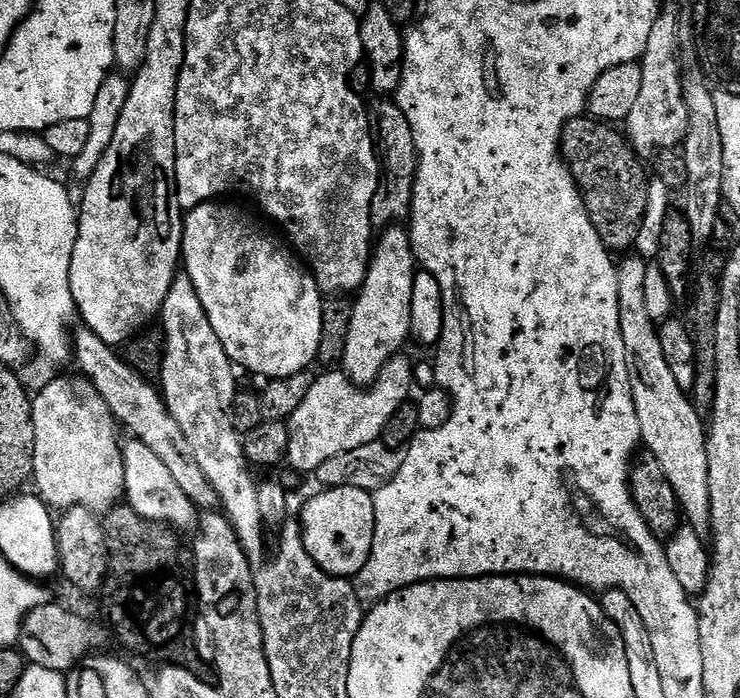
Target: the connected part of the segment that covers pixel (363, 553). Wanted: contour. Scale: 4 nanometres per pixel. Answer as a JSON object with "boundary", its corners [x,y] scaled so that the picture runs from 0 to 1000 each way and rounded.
{"boundary":[[[438,699],[403,741],[411,781],[436,819],[461,828],[478,828],[495,811],[505,777],[504,706],[482,699]]]}

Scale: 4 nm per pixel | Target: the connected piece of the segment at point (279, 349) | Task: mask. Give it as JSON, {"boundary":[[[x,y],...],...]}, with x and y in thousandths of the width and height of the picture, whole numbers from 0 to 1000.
{"boundary":[[[288,289],[274,292],[266,298],[258,299],[249,309],[249,354],[246,357],[246,384],[262,404],[262,415],[268,415],[268,433],[273,433],[273,444],[278,444],[278,456],[284,456],[284,467],[289,467],[289,479],[295,479],[295,490],[305,501],[305,507],[314,514],[315,523],[331,527],[335,533],[342,533],[346,539],[357,539],[362,544],[374,544],[386,542],[392,536],[403,536],[420,529],[428,520],[431,507],[431,487],[435,484],[435,444],[438,430],[435,420],[427,407],[427,400],[422,397],[415,383],[397,365],[396,357],[377,337],[357,338],[351,328],[351,321],[335,304],[328,304],[324,298],[318,298],[308,289]]]}

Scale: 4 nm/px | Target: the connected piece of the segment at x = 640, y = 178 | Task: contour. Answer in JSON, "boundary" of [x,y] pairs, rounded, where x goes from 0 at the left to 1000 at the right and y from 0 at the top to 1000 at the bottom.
{"boundary":[[[795,166],[770,173],[761,186],[758,225],[772,245],[800,322],[826,361],[853,360],[861,347],[876,295],[878,259],[866,225],[831,182]]]}

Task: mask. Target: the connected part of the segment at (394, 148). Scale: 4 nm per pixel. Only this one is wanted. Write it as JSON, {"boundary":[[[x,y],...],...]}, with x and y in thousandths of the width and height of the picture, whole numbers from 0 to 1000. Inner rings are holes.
{"boundary":[[[508,140],[504,149],[496,150],[497,185],[503,193],[503,208],[514,226],[518,255],[511,261],[511,272],[505,272],[505,289],[500,295],[503,325],[518,330],[541,324],[555,311],[559,266],[562,265],[562,205],[554,186],[554,175],[549,175],[549,163],[543,163],[541,150],[530,140]]]}

